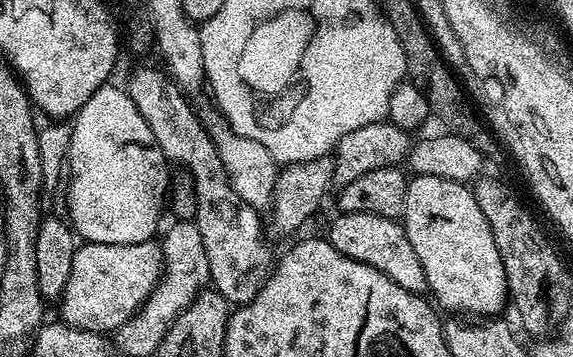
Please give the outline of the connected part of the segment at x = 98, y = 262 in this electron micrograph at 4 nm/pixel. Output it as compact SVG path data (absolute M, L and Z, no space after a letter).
M158 241L137 244L83 242L73 256L69 284L61 299L62 321L78 330L104 336L119 330L142 309L163 274L163 247Z

